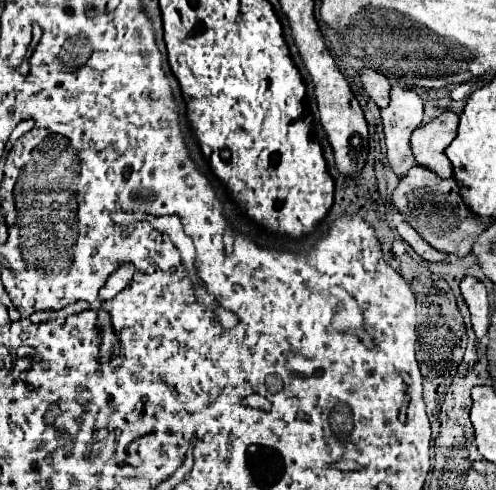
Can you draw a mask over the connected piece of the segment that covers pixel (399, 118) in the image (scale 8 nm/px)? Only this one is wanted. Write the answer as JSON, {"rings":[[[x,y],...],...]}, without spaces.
{"rings":[[[392,85],[390,105],[382,109],[382,125],[386,135],[388,161],[400,179],[412,165],[416,165],[410,149],[410,135],[420,127],[422,115],[422,99],[408,87]]]}

